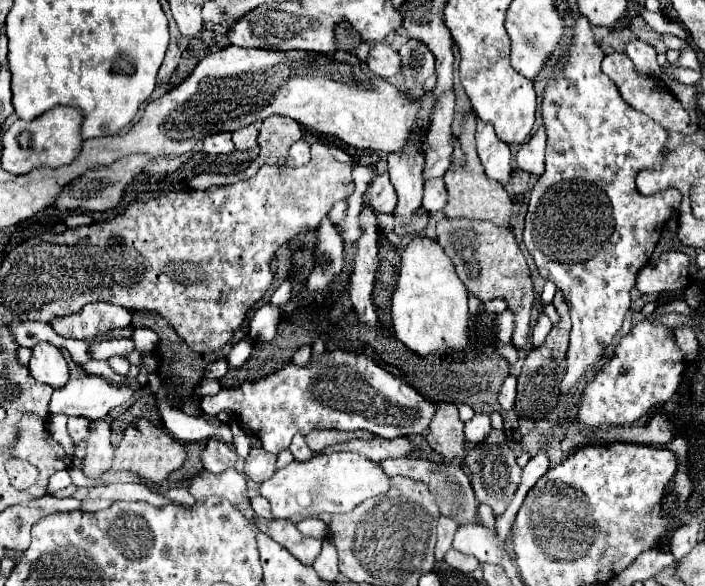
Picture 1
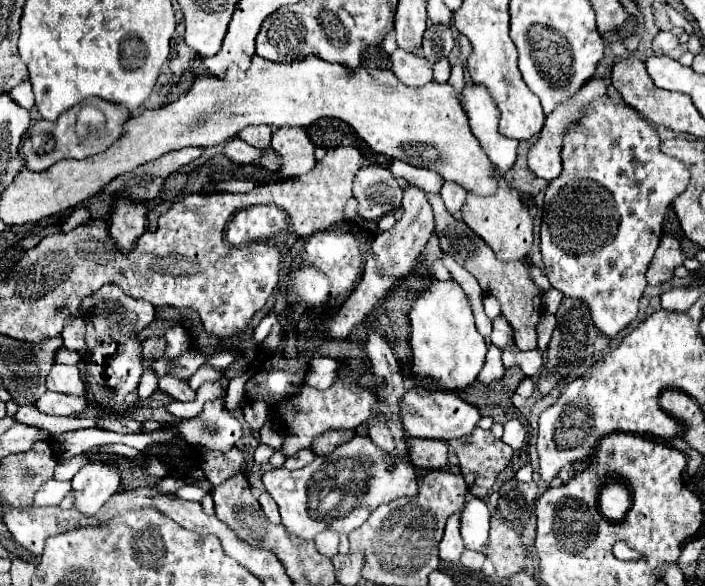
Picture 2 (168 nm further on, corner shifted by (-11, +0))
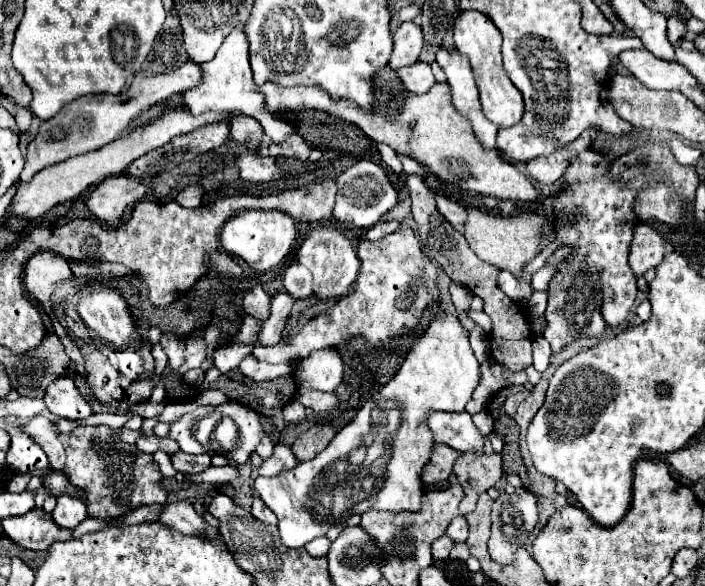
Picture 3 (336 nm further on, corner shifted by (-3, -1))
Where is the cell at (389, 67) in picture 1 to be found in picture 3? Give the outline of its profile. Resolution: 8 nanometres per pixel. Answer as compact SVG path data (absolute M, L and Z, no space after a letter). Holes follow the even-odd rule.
M418 61L410 67L402 67L400 71L396 71L400 81L404 83L404 87L410 91L410 93L424 93L424 91L430 91L430 87L436 83L432 71L430 71L430 65L424 63L424 61Z

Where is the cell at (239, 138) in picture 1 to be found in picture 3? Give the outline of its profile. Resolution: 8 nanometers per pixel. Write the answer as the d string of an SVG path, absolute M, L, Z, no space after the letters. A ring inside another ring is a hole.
M236 115L236 119L232 119L230 123L230 135L242 149L256 151L262 143L264 129L258 123L258 119L250 115Z

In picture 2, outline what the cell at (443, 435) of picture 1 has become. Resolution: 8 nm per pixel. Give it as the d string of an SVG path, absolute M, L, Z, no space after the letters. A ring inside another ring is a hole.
M476 428L470 436L452 440L450 448L458 454L460 472L476 498L486 498L498 478L508 466L514 450L488 430Z

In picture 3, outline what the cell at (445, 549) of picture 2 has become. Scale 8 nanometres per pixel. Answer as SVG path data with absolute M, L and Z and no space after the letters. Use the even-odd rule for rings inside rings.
M442 535L432 543L432 557L434 559L446 559L450 555L450 549L454 547L454 541L448 535Z

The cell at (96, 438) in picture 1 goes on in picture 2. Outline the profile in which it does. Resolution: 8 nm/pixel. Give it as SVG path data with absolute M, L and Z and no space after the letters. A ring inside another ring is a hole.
M90 462L72 478L74 508L80 514L94 516L104 502L118 492L120 474L112 464Z

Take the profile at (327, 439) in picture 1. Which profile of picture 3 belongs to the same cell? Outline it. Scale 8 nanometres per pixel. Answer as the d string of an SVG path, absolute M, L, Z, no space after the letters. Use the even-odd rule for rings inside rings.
M316 423L308 431L304 431L292 445L292 451L298 461L308 461L316 453L328 447L328 443L334 439L338 429L332 423Z

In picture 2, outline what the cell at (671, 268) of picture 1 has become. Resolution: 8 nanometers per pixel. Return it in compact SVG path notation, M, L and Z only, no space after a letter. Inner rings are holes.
M662 236L660 240L660 246L646 270L646 278L648 278L648 284L650 286L658 286L658 284L664 284L664 282L670 282L674 278L672 270L680 264L684 264L686 256L684 252L680 250L680 242L672 236Z

